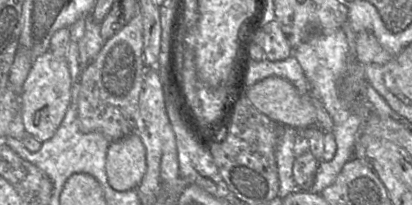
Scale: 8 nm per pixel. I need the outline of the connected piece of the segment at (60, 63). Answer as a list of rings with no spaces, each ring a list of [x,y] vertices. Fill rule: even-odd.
[[[48,50],[33,61],[21,90],[21,112],[27,134],[40,142],[53,137],[69,107],[71,87],[72,80],[65,58],[57,57]]]

